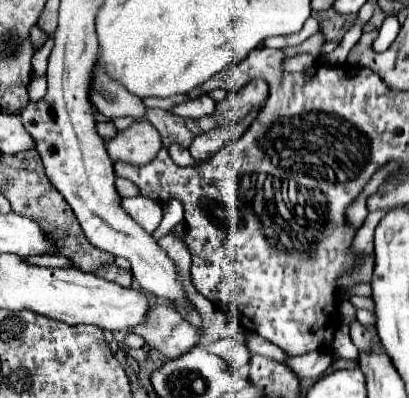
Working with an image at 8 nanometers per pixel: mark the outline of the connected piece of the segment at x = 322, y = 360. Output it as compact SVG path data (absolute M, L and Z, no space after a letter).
M328 350L324 352L310 352L304 356L292 356L290 360L286 360L286 364L296 372L298 378L320 378L328 366L332 362L332 354L328 354Z

